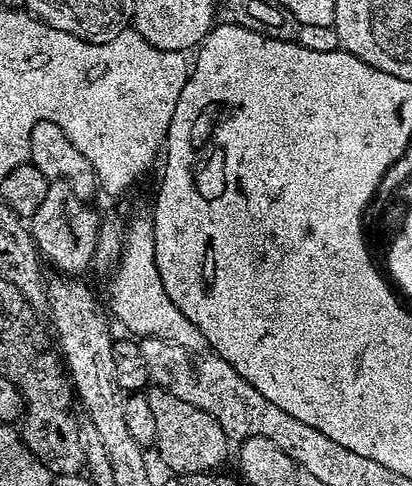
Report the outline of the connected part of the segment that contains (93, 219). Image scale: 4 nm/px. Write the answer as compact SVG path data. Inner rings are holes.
M54 182L44 202L29 221L29 231L34 237L36 248L46 260L50 259L62 271L59 273L82 274L78 272L84 271L86 267L89 269L94 263L100 216L86 204L89 203L83 197L71 193L67 184Z

